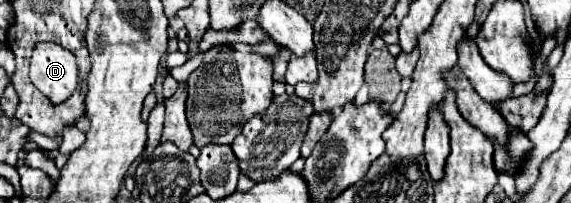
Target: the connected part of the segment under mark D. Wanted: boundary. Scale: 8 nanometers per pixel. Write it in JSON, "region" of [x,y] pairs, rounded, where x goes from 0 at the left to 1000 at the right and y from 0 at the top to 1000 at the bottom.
{"region":[[[67,212],[56,261],[53,369],[88,507],[109,507],[137,419],[133,281],[98,212]]]}

